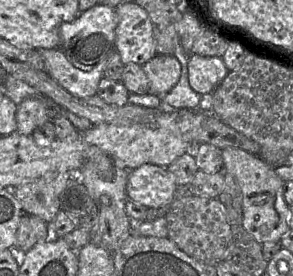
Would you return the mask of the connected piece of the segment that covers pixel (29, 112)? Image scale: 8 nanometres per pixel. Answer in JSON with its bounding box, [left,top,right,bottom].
[17,97,56,136]

